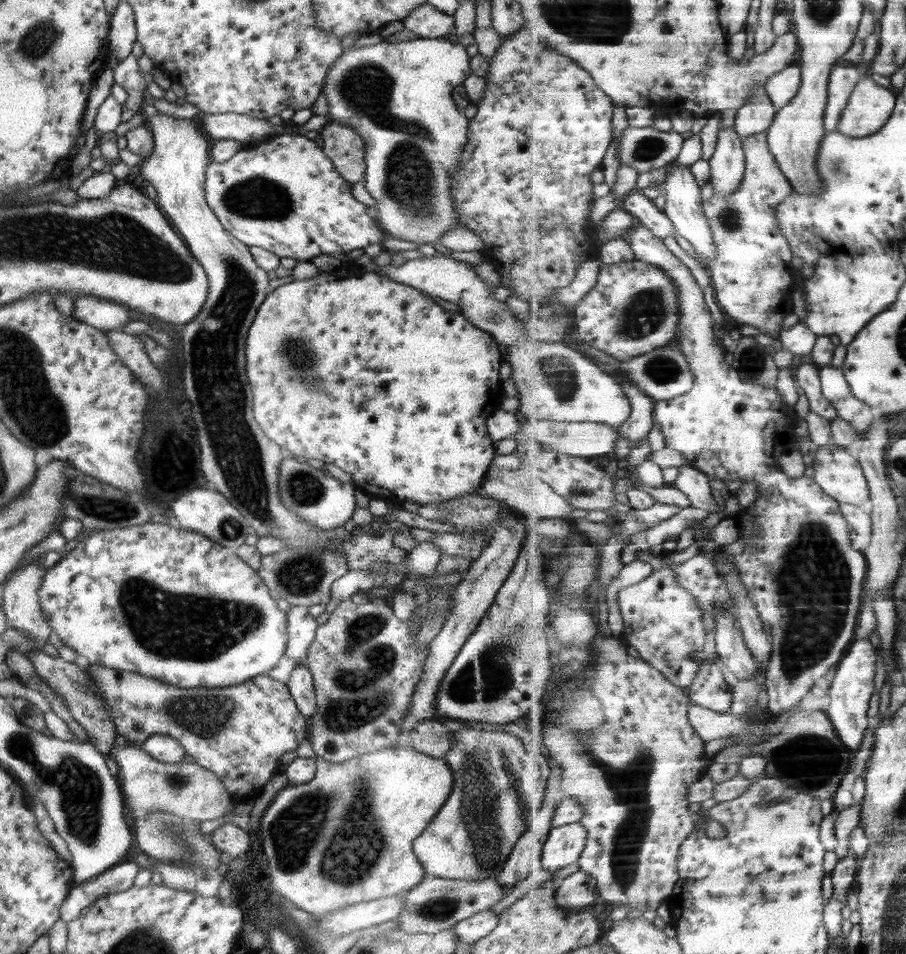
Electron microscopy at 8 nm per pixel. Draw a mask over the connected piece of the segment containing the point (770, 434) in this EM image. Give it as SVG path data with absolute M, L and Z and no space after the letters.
M637 224L631 232L632 248L636 252L636 259L642 260L642 262L648 262L660 270L664 270L672 280L674 284L678 286L678 292L680 292L680 316L682 316L682 321L680 321L680 331L678 331L678 340L681 344L681 349L688 356L690 360L690 366L696 376L696 385L692 391L686 393L682 396L677 396L673 399L659 400L656 403L656 414L655 421L660 430L663 432L666 440L666 446L674 449L675 451L682 452L691 464L705 472L712 480L720 479L721 481L727 480L738 480L742 478L745 482L750 482L750 484L756 484L757 486L757 499L755 504L752 505L747 511L744 511L741 515L742 533L740 533L740 541L736 541L732 544L727 544L722 547L722 555L725 555L730 561L735 562L735 566L739 571L739 576L741 582L746 588L748 597L753 601L754 606L758 608L760 612L760 619L762 623L767 626L772 633L771 640L772 644L772 662L768 664L767 667L763 669L763 683L765 684L765 689L769 696L769 709L774 714L774 716L779 716L784 714L786 711L799 710L798 705L802 703L802 699L810 690L812 686L824 678L834 664L839 664L845 655L848 654L849 649L854 644L857 637L857 627L860 622L858 616L862 612L862 598L864 598L864 588L866 588L866 580L869 577L869 558L864 552L855 550L852 547L852 526L849 523L848 518L842 512L841 502L836 500L834 496L830 496L825 489L822 488L821 484L817 483L817 480L813 477L808 477L804 475L803 477L790 477L782 465L780 460L783 456L790 454L793 450L797 450L798 438L796 434L796 422L798 416L793 410L793 406L788 405L784 402L782 394L778 392L776 387L761 386L758 384L744 382L740 374L735 373L734 365L728 364L726 362L726 348L722 348L718 342L716 342L716 323L714 321L714 316L710 313L710 308L706 304L706 294L704 294L704 287L698 284L698 280L694 278L692 270L682 262L668 246L664 243L664 239L659 237L648 228L646 225Z

